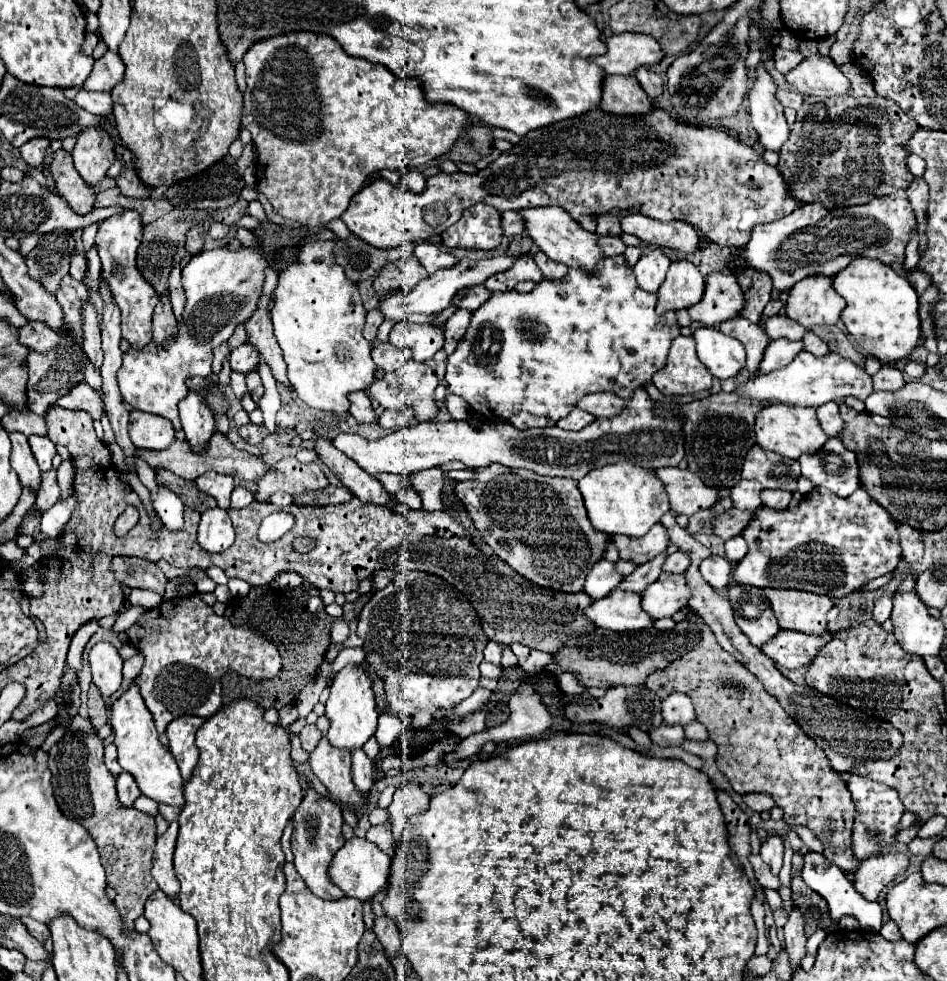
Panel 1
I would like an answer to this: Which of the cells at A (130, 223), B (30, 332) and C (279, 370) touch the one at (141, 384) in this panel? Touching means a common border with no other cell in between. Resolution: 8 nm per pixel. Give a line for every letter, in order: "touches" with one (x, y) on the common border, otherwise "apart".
A: touches (140, 348)
B: apart
C: touches (254, 310)

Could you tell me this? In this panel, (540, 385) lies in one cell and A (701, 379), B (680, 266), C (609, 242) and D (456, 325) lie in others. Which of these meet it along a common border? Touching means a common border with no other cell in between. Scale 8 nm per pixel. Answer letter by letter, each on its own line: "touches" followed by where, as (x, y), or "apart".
A: touches (667, 357)
B: touches (658, 313)
C: touches (614, 255)
D: touches (463, 335)

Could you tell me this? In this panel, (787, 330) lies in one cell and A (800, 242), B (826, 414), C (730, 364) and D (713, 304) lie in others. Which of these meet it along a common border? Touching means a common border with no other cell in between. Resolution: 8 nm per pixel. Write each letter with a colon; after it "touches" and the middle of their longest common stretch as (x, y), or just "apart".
A: apart
B: apart
C: apart
D: apart

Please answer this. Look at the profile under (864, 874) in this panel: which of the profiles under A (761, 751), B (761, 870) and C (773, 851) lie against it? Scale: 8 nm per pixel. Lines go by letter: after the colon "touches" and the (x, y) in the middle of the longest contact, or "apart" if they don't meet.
A: touches (856, 869)
B: apart
C: apart

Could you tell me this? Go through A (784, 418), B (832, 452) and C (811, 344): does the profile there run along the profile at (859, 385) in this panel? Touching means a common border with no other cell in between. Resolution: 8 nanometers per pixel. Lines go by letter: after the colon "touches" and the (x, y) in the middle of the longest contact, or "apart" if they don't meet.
A: touches (795, 405)
B: apart
C: touches (814, 354)

